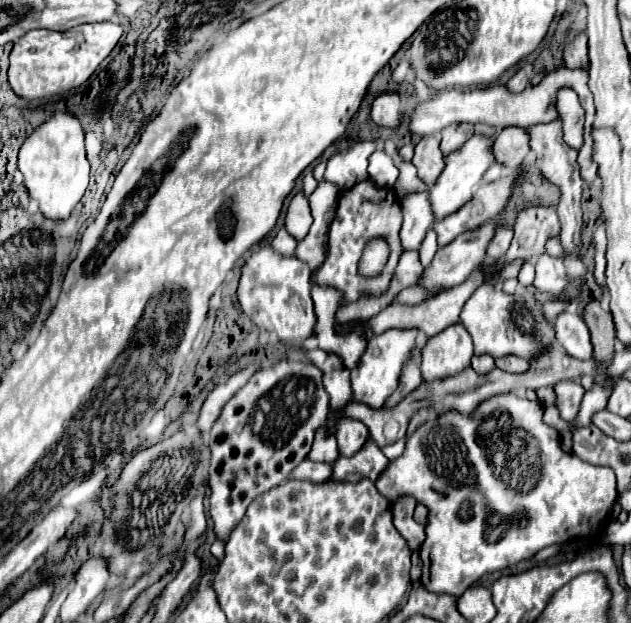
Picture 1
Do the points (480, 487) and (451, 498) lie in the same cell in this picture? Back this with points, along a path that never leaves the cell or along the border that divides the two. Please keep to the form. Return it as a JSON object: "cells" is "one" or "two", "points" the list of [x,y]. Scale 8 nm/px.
{"cells":"one","points":[[465,491]]}

